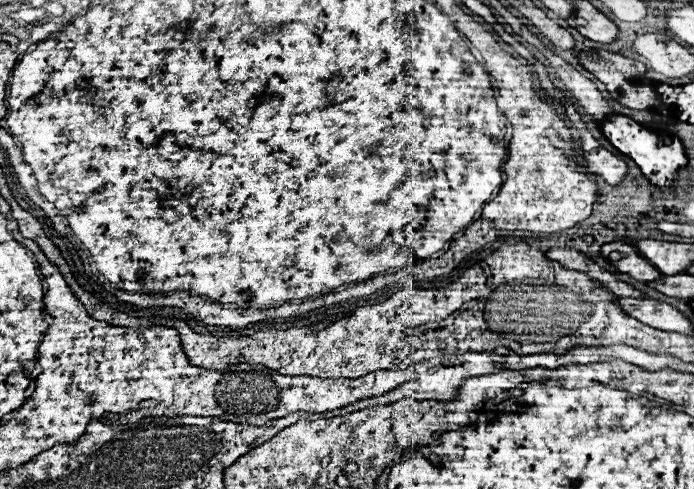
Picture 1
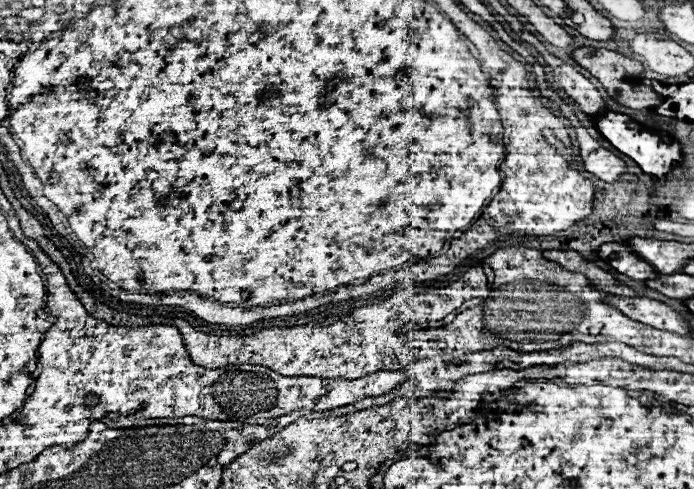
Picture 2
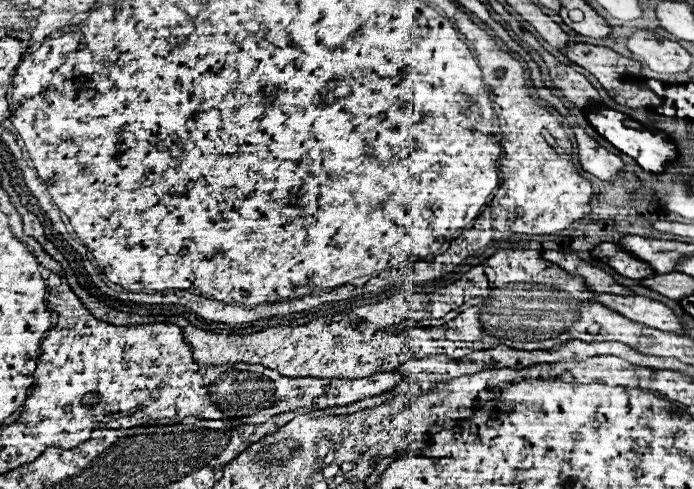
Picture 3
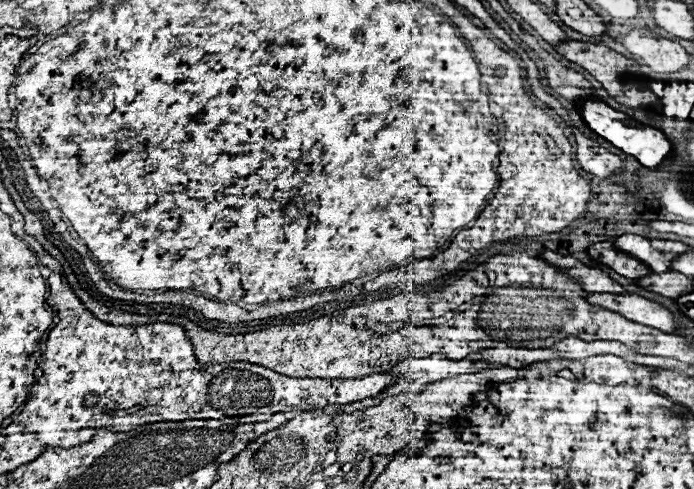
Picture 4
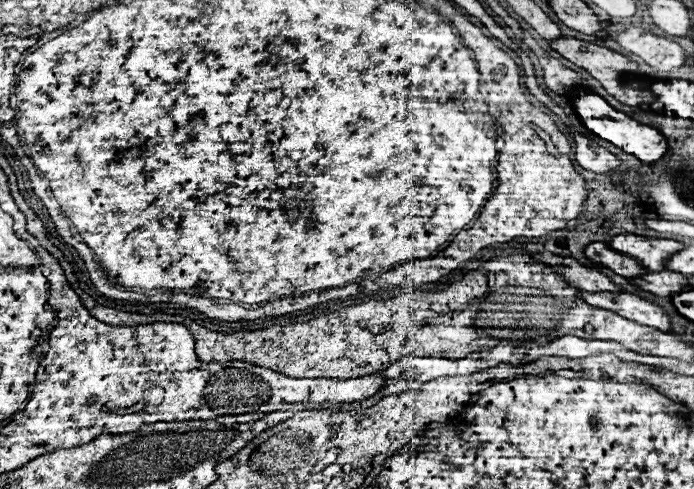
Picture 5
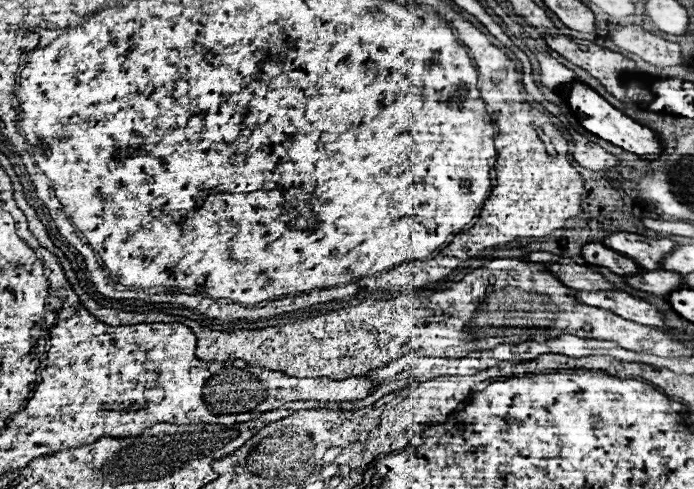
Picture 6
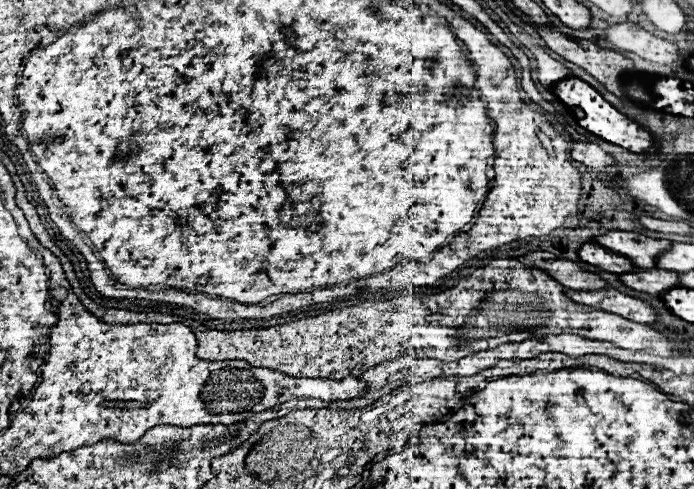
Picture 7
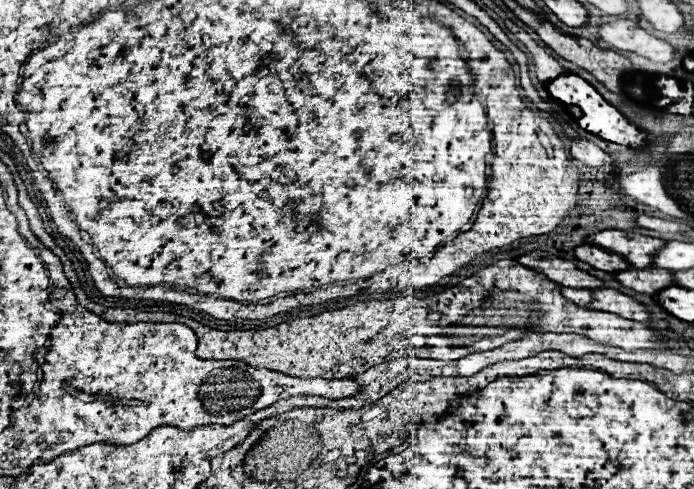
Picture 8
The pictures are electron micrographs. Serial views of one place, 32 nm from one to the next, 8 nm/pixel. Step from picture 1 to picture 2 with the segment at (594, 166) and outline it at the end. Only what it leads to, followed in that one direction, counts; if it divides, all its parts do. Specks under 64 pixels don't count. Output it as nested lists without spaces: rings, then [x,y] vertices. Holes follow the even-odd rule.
[[[598,148],[598,150],[592,150],[592,152],[582,152],[582,160],[584,160],[584,168],[588,172],[592,172],[594,176],[598,176],[600,180],[604,180],[608,184],[618,182],[620,176],[626,172],[624,160],[620,160],[618,156],[614,156],[606,148]]]

